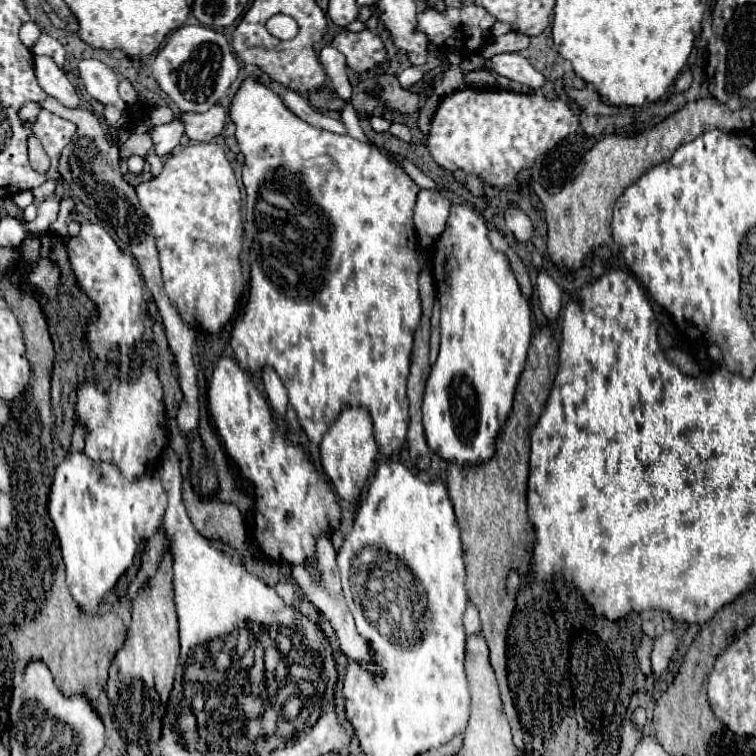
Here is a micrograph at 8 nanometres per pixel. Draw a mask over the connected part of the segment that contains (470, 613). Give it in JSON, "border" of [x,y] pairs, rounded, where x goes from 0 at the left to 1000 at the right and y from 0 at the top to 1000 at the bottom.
{"border":[[[619,795],[616,811],[614,811],[614,832],[616,832],[616,840],[624,840],[624,837],[635,837],[638,835],[632,806],[624,800],[624,795]]]}

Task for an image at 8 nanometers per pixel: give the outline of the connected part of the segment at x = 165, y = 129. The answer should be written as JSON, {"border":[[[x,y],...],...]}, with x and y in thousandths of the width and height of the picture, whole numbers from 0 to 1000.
{"border":[[[228,160],[212,168],[201,171],[201,189],[204,189],[204,200],[209,208],[220,208],[228,202],[228,197],[238,189],[241,179],[243,179],[243,168],[238,160]]]}

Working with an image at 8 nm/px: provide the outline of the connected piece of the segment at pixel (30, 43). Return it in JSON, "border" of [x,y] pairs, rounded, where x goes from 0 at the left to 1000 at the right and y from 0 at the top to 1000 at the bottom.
{"border":[[[37,28],[37,30],[29,33],[29,38],[26,38],[26,54],[29,54],[37,65],[45,62],[45,57],[50,54],[50,49],[53,49],[53,38],[50,38],[50,33],[48,33],[45,28]]]}

